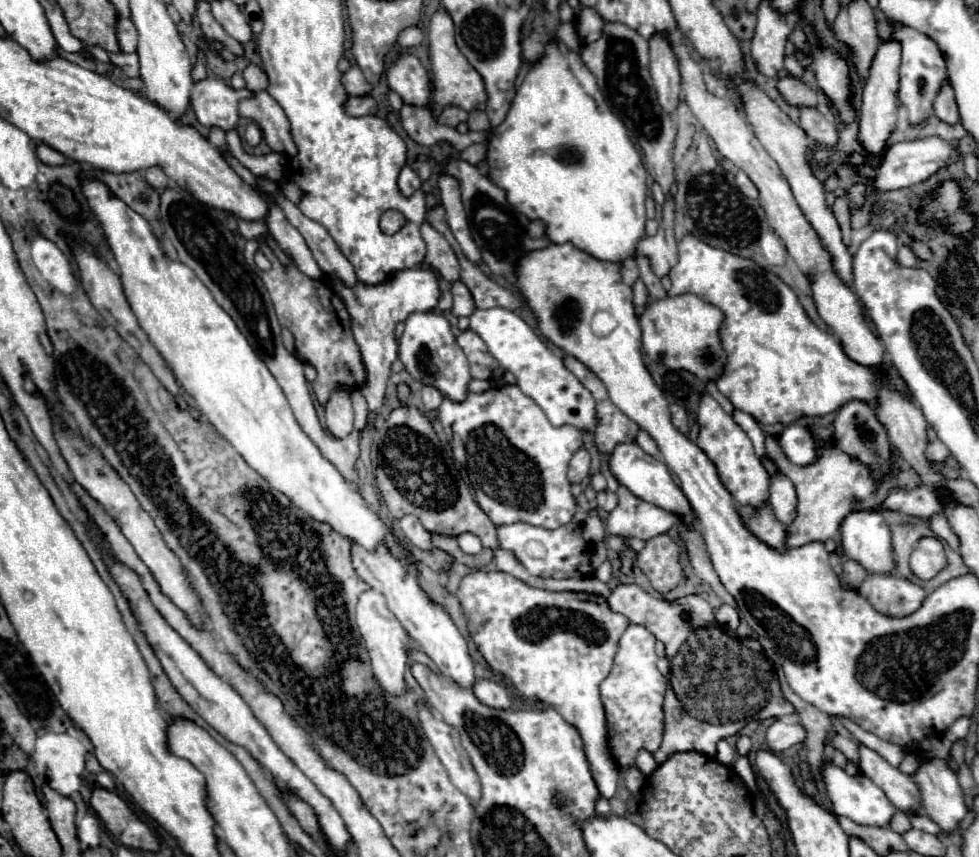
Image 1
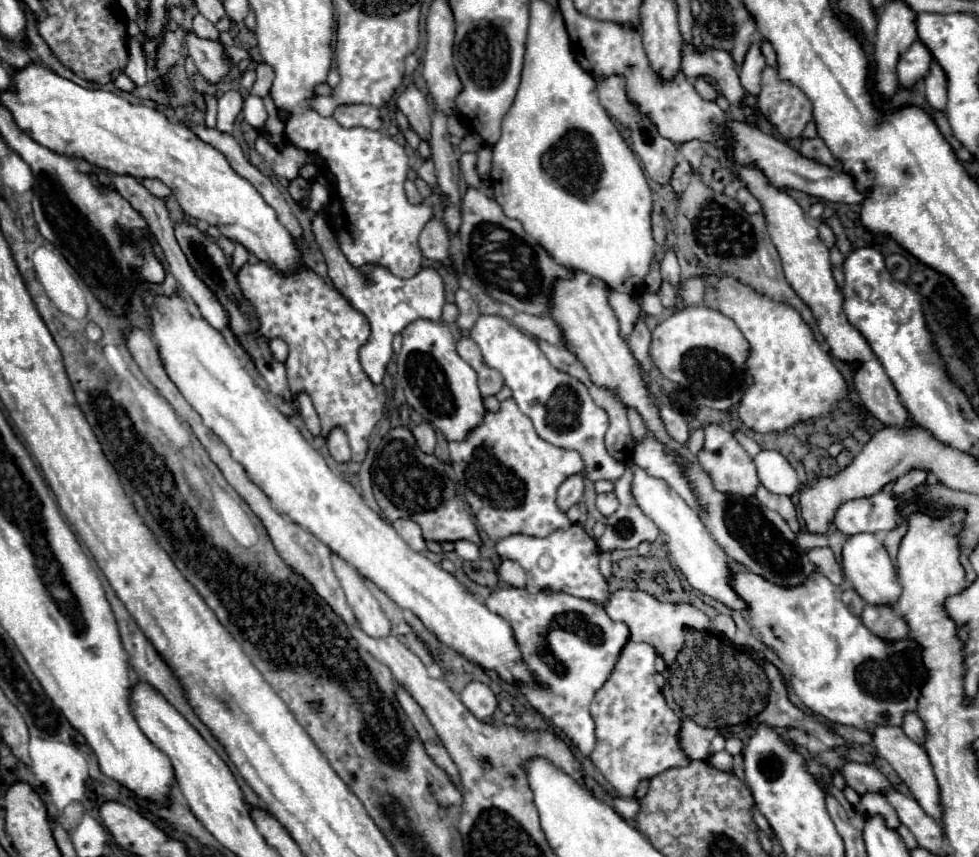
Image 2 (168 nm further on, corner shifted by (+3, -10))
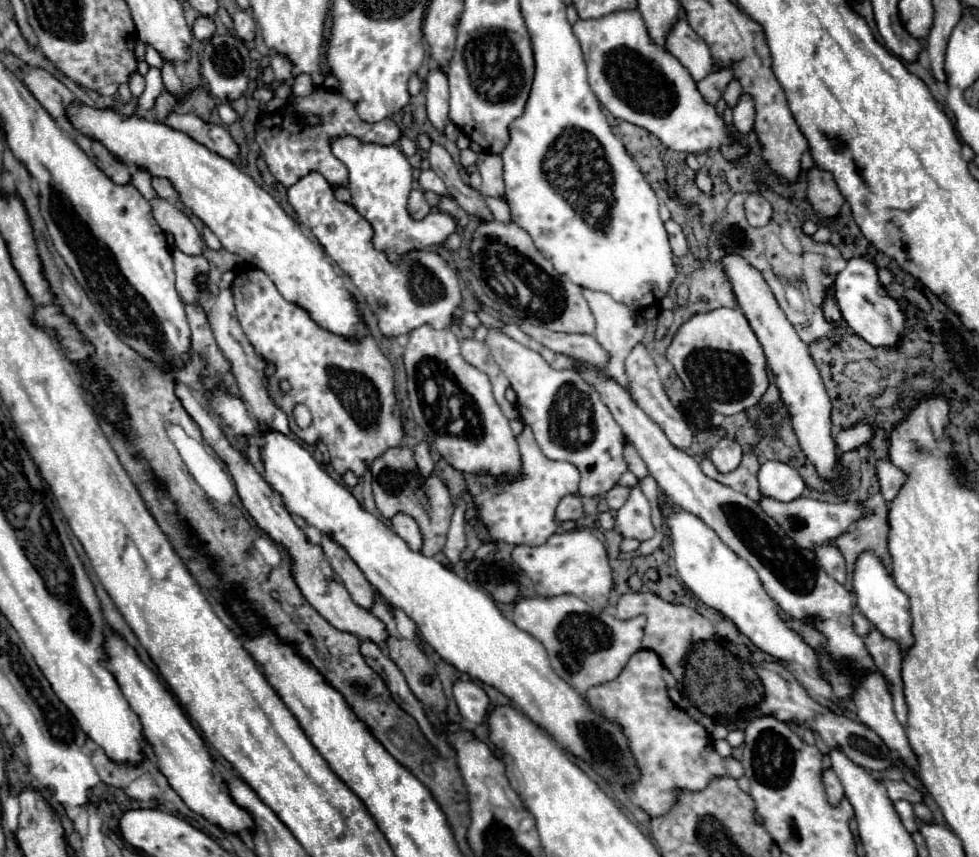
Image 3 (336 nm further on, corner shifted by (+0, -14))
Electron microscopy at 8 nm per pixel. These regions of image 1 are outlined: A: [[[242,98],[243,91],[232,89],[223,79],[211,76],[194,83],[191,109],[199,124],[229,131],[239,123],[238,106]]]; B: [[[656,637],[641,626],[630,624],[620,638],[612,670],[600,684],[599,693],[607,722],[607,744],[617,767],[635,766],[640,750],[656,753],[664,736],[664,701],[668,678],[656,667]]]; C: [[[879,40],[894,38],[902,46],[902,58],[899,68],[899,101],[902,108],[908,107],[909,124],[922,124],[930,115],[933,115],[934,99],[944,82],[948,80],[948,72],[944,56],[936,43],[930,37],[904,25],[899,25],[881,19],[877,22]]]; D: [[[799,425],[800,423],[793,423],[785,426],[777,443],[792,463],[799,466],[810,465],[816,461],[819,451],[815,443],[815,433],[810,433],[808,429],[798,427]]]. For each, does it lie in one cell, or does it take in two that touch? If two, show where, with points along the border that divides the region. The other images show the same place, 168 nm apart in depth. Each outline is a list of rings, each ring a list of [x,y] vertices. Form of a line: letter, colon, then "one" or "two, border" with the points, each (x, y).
A: one
B: one
C: one
D: one

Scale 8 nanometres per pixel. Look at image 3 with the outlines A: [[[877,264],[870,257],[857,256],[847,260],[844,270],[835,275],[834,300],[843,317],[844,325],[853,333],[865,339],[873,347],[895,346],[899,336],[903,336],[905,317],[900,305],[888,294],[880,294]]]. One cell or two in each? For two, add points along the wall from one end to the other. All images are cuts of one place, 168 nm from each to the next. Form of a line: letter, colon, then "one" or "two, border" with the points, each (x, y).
A: one

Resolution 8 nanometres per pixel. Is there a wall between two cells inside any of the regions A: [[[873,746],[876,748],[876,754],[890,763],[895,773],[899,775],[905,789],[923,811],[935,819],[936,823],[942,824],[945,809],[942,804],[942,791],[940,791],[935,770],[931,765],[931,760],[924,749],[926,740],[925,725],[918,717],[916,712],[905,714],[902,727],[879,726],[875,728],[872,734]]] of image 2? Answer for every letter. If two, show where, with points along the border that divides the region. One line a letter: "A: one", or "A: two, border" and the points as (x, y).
A: two, border (902, 727), (902, 730), (913, 741), (923, 746)

